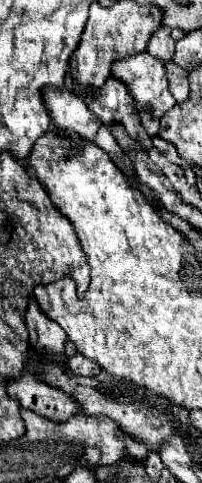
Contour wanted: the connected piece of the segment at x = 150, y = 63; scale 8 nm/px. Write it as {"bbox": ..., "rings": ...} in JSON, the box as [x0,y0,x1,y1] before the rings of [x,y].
{"bbox":[111,51,177,119],"rings":[[[147,51],[117,61],[111,75],[125,83],[133,97],[135,109],[141,111],[149,107],[153,119],[161,119],[177,103],[167,89],[163,63]]]}

